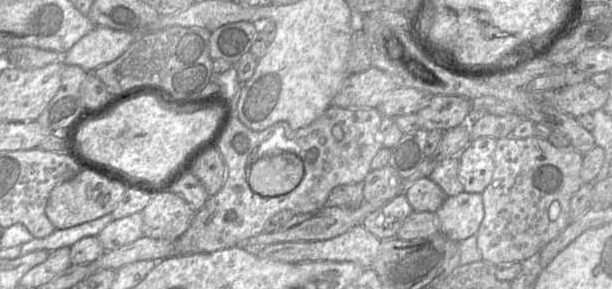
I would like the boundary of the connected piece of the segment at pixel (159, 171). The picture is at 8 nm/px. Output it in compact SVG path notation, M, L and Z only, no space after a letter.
M151 95L126 101L103 118L82 123L72 135L74 150L85 160L130 178L159 182L197 144L215 129L222 110L219 106L180 112L161 106Z

